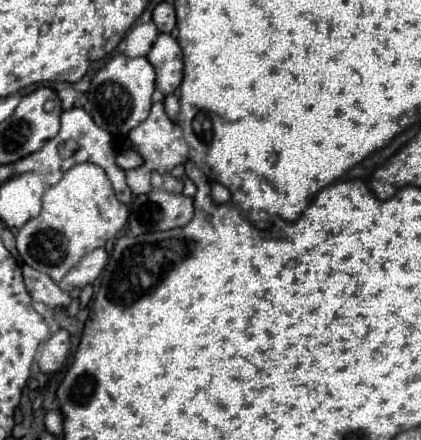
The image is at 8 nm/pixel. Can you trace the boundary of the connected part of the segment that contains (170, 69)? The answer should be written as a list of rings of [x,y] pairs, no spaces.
[[[160,34],[148,54],[148,60],[156,70],[156,88],[164,96],[176,92],[184,78],[184,60],[178,42],[170,34]]]

